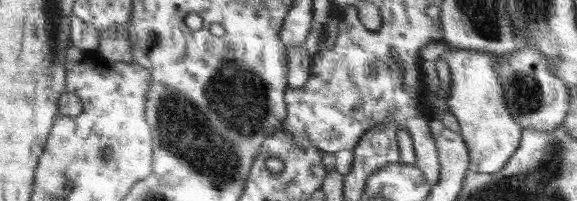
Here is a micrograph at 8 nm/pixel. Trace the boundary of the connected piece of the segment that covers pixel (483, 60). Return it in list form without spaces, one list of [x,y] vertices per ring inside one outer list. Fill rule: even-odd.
[[[441,38],[421,49],[420,60],[424,72],[427,98],[439,90],[436,60],[444,60],[449,65],[450,89],[447,93],[447,111],[454,114],[460,126],[460,133],[470,152],[469,173],[485,174],[500,171],[514,155],[521,138],[520,124],[507,110],[503,87],[495,70],[497,54],[466,49],[450,49]]]

